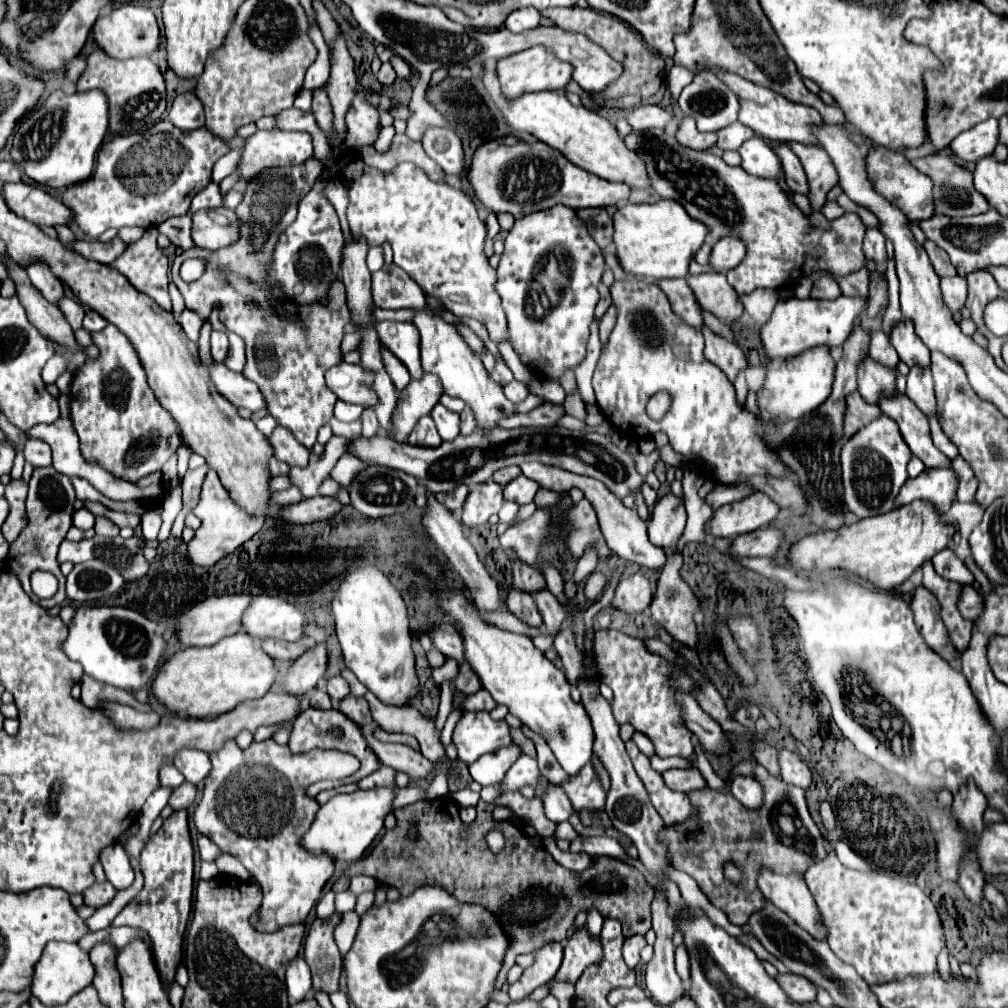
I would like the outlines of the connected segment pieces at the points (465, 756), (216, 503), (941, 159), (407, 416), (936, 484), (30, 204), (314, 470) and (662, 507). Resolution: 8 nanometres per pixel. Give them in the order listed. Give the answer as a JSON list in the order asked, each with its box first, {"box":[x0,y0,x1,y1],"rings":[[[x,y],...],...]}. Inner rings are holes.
[{"box":[452,711,514,765],"rings":[[[464,711],[454,729],[452,743],[458,749],[458,761],[472,765],[478,757],[508,747],[514,741],[504,719],[494,721],[488,711]]]},{"box":[188,469,264,567],"rings":[[[212,469],[206,473],[200,501],[194,509],[194,515],[202,521],[202,525],[196,531],[196,535],[192,537],[192,541],[188,543],[188,555],[194,563],[198,563],[202,567],[214,565],[216,561],[220,561],[228,553],[236,551],[242,543],[252,539],[264,525],[264,517],[254,517],[254,515],[246,513],[242,507],[238,507],[236,503],[232,503],[228,489],[220,483],[216,471],[212,471]]]},{"box":[912,155,990,217],"rings":[[[938,155],[938,157],[922,157],[914,159],[912,165],[930,175],[934,181],[934,199],[936,199],[936,213],[950,215],[950,217],[966,217],[966,215],[980,215],[990,209],[988,201],[974,189],[972,185],[972,173],[964,167],[956,165],[956,161],[950,155]]]},{"box":[392,373,444,441],"rings":[[[424,373],[422,379],[412,379],[408,387],[404,387],[398,395],[396,435],[392,437],[396,441],[406,441],[412,427],[416,425],[416,419],[420,419],[420,415],[430,413],[442,393],[444,391],[436,375]]]},{"box":[896,467,958,511],"rings":[[[938,467],[938,469],[924,469],[916,479],[910,479],[896,499],[896,507],[902,507],[904,503],[912,503],[914,499],[928,499],[930,503],[936,503],[940,511],[948,511],[950,505],[956,499],[958,491],[958,475],[950,467]]]},{"box":[2,181,72,225],"rings":[[[24,181],[20,183],[4,183],[2,197],[6,205],[18,215],[36,225],[60,225],[68,223],[72,215],[68,215],[68,207],[58,199],[50,197],[44,189],[32,187]]]},{"box":[288,435,350,499],"rings":[[[334,435],[326,443],[326,451],[322,455],[316,455],[316,453],[310,455],[310,461],[306,467],[290,467],[288,479],[292,485],[300,489],[304,499],[318,495],[318,485],[328,477],[328,471],[332,471],[332,467],[336,465],[336,459],[344,455],[344,443],[350,443],[350,439],[340,439]]]},{"box":[648,493,686,547],"rings":[[[672,493],[662,497],[648,521],[650,541],[658,547],[674,547],[682,537],[686,527],[686,509],[678,497]]]}]

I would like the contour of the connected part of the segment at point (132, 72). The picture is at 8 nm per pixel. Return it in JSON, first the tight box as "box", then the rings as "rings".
{"box":[78,49,166,133],"rings":[[[96,49],[88,57],[88,67],[78,79],[78,91],[102,89],[108,95],[110,103],[110,131],[112,133],[132,133],[144,131],[152,127],[158,119],[162,119],[166,111],[166,89],[164,77],[158,65],[150,57],[134,57],[134,59],[112,59],[104,49]]]}

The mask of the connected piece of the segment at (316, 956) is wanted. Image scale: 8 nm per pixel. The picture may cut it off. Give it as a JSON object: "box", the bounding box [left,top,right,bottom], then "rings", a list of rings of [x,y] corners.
{"box":[304,913,342,993],"rings":[[[334,913],[330,919],[316,919],[304,943],[304,959],[312,971],[314,989],[322,989],[326,993],[338,991],[342,971],[342,955],[334,941],[334,929],[340,919],[340,913]]]}

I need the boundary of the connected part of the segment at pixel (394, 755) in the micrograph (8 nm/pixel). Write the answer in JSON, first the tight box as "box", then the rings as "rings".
{"box":[364,735,432,779],"rings":[[[374,735],[364,737],[368,741],[368,747],[374,751],[374,755],[380,759],[382,765],[394,767],[396,771],[404,771],[412,779],[422,779],[432,771],[432,763],[412,747],[402,743],[386,743],[376,739]]]}

